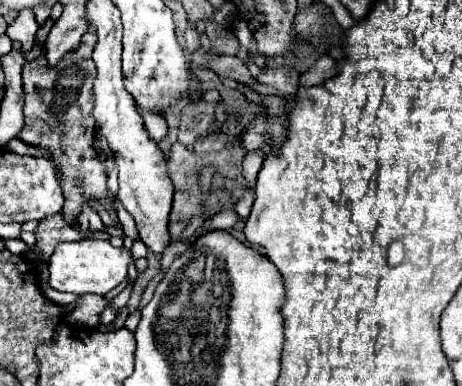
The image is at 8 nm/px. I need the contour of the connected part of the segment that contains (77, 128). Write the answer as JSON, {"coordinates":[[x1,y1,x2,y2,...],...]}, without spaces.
{"coordinates":[[89,31,81,39,79,49,67,53,55,67,47,65,47,57,43,51,37,59,27,61,21,71,25,87,25,105,23,105,25,125,19,131,17,139,23,141,25,145,49,151,51,161,55,163,57,169,59,185,63,189,65,205,61,209,61,215,67,223,77,221,83,203,89,203,91,207,95,207,95,203,101,203,109,211,109,207,113,207,117,199,107,189,107,171,93,147,95,141,93,81,97,77,97,69,91,59,91,53,95,45,97,45,97,35]]}

